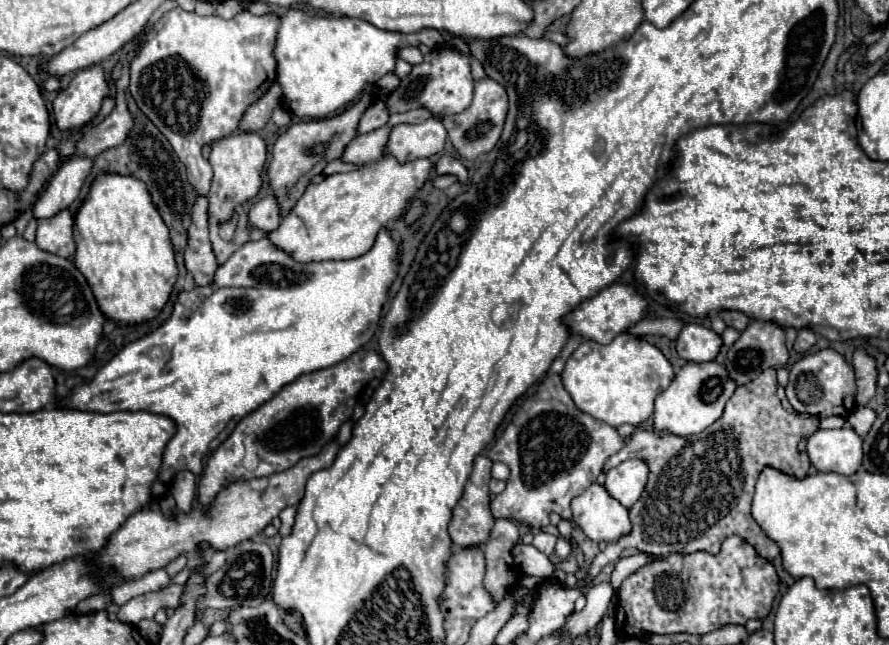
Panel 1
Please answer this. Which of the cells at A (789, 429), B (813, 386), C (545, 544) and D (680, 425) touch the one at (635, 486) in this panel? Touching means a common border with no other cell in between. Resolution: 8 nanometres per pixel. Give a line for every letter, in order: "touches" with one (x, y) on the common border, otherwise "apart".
A: touches (647, 474)
B: apart
C: apart
D: apart

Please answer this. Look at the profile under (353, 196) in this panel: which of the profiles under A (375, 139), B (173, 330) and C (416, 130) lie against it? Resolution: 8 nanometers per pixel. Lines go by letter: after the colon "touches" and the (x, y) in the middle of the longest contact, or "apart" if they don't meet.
A: touches (374, 160)
B: touches (323, 260)
C: touches (406, 161)

